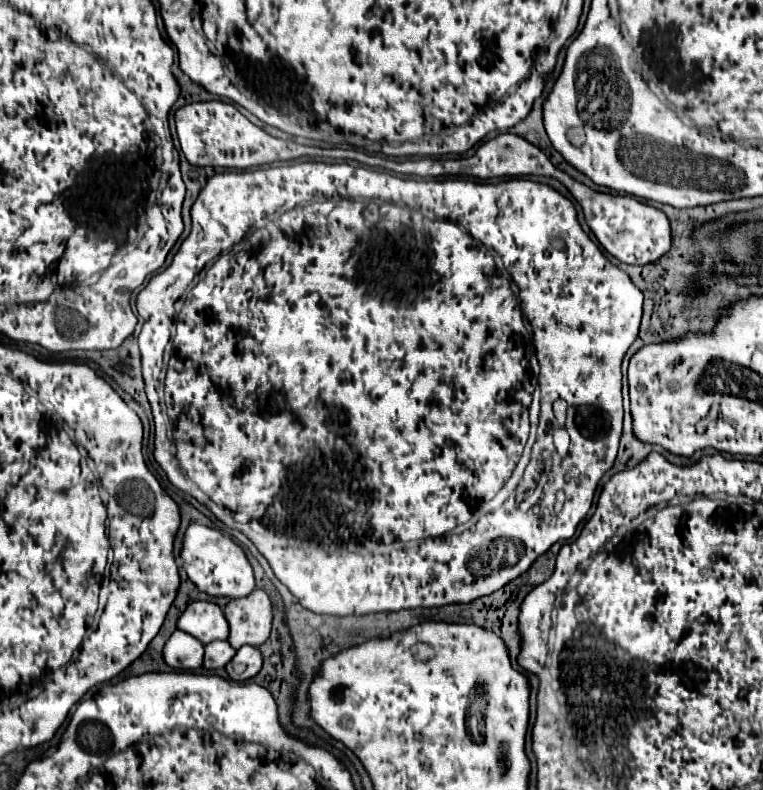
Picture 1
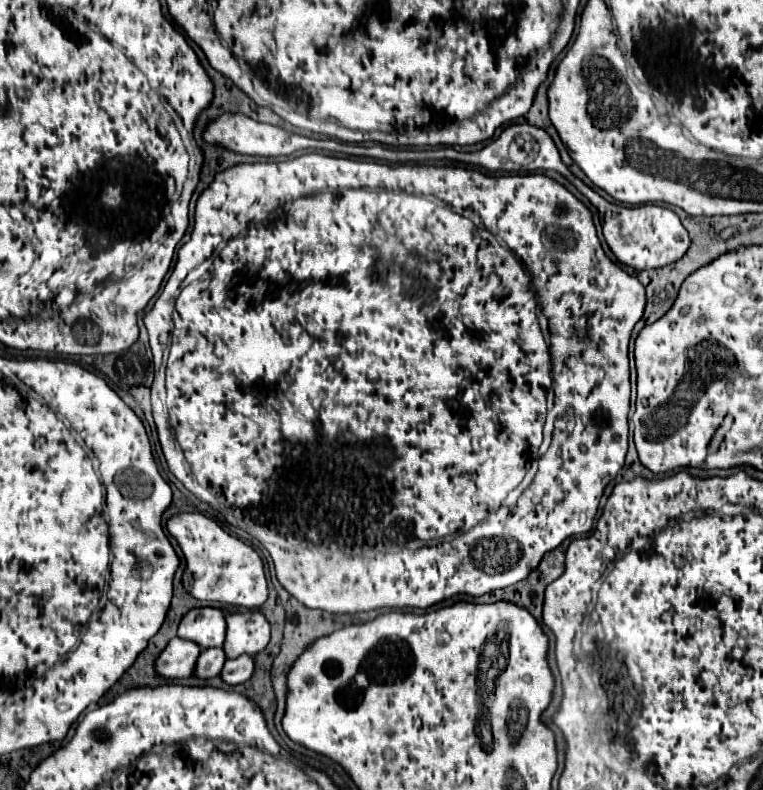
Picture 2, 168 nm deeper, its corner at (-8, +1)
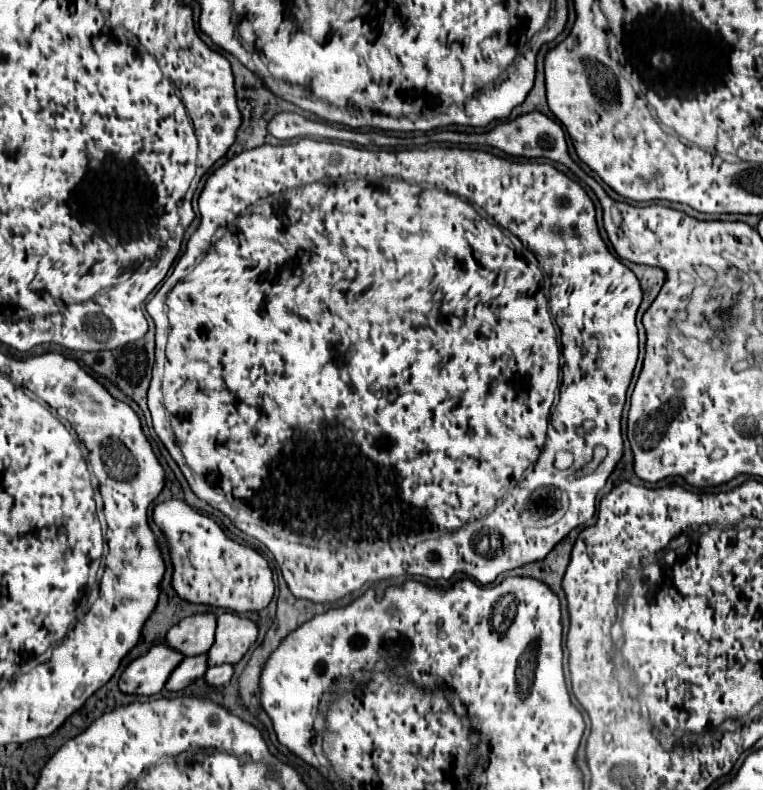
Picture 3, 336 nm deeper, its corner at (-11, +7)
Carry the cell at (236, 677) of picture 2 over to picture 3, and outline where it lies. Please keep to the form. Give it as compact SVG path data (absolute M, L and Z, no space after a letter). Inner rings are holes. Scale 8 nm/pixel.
M218 665L210 667L206 673L206 681L210 685L226 685L234 675L234 665Z

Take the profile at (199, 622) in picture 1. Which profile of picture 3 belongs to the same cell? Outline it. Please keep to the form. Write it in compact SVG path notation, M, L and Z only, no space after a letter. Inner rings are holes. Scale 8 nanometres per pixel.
M198 613L182 619L166 635L166 645L182 651L186 657L206 653L212 647L216 633L216 615Z

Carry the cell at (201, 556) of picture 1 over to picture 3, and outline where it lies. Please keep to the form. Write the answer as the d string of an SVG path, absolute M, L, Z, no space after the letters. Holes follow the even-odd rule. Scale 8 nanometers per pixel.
M170 499L154 507L154 523L164 531L170 545L174 563L172 585L182 599L238 613L260 611L272 601L274 581L268 561L252 547L228 539L214 519L200 515L186 501Z

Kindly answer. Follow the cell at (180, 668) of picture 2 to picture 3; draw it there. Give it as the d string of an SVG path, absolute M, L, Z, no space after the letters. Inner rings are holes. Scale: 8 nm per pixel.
M154 645L146 655L134 659L120 677L120 691L152 697L160 693L176 663L184 659L184 653L168 649L168 645Z

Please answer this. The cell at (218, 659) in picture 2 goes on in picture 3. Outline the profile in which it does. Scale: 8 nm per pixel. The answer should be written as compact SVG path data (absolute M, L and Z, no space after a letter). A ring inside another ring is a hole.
M196 655L196 657L186 657L170 675L166 689L170 691L180 691L184 687L188 687L194 679L204 677L204 673L208 671L208 655Z

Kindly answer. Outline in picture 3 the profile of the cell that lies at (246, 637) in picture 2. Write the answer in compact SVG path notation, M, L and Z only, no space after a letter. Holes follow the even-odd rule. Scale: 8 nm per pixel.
M222 613L218 617L216 641L208 651L210 665L238 663L252 643L258 639L258 625L252 619L240 617L238 613Z

